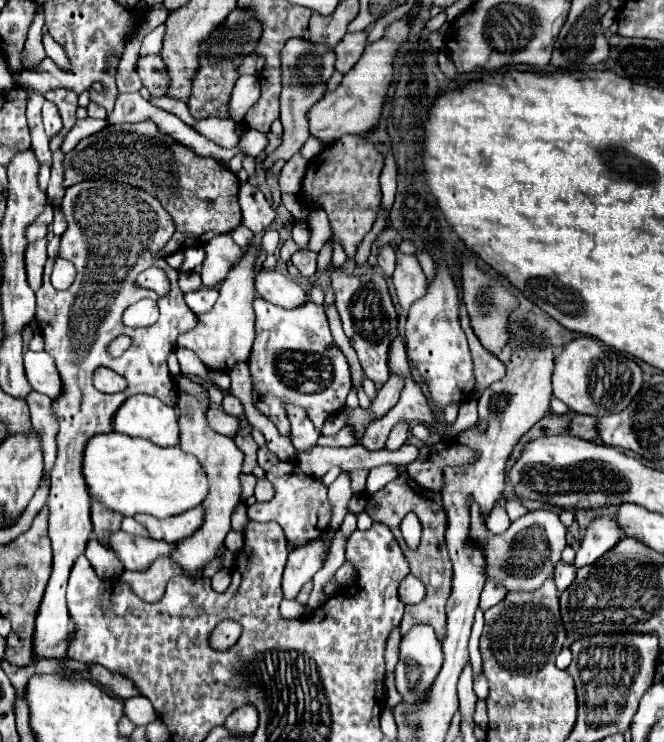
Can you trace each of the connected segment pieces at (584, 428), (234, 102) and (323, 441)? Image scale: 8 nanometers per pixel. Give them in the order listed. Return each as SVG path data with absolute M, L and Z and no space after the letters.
M576 414L570 424L570 432L584 440L596 440L598 438L598 418Z
M240 76L234 86L232 100L230 100L230 118L234 122L240 122L244 118L244 114L248 112L248 108L258 102L258 98L260 98L258 78L256 76Z
M342 428L338 434L334 436L320 436L318 438L318 446L354 446L358 440L354 440L354 436L350 436L350 428Z

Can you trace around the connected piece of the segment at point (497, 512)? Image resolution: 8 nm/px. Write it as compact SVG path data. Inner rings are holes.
M496 504L496 506L492 508L492 512L490 512L488 520L486 520L486 526L488 526L488 530L490 530L492 534L498 534L498 532L506 532L506 530L508 530L510 518L508 518L506 510L504 510L500 504Z

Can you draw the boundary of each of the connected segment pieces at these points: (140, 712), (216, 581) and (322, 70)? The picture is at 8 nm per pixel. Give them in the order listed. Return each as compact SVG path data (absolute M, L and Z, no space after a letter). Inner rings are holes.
M134 696L134 698L128 698L124 702L124 708L126 708L126 716L136 724L136 726L146 726L150 722L156 720L156 712L150 704L150 700L146 696Z
M222 569L218 574L214 574L212 576L212 588L216 590L216 592L224 592L231 583L231 571L229 569Z
M288 40L282 50L282 96L280 96L280 120L284 124L282 144L266 156L262 162L264 170L270 170L278 158L290 160L308 140L308 112L324 96L326 82L334 72L334 52L324 44L312 44L308 40Z

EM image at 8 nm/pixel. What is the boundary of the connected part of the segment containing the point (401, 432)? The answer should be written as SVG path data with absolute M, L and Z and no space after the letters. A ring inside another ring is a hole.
M398 424L398 426L394 426L390 436L388 436L388 440L386 440L386 448L388 450L398 450L400 446L406 444L408 436L410 436L410 424Z

